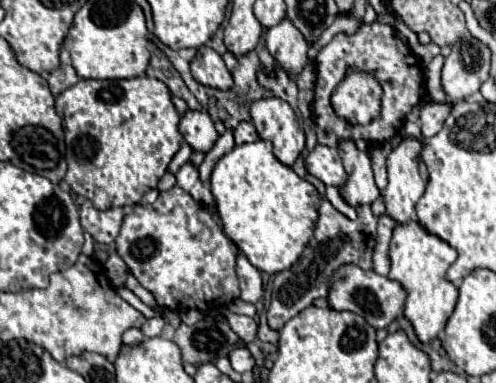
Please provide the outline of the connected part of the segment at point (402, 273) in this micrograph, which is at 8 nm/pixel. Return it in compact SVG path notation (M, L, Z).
M411 221L407 225L395 225L389 257L391 271L387 277L401 283L401 287L407 291L405 319L411 321L413 331L421 343L431 343L445 329L457 301L457 287L445 279L447 269L457 259L457 251L439 237L427 233L417 221Z

